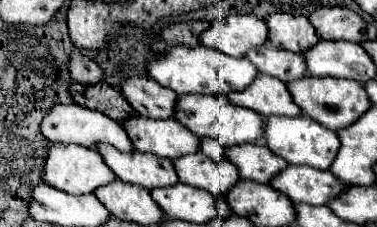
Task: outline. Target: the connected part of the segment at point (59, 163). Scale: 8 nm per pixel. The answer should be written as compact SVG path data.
M48 142L44 170L42 170L42 180L48 186L54 186L68 194L90 194L92 190L112 182L114 178L116 176L110 172L110 168L106 166L106 162L100 158L100 154L96 150L84 148L84 146L62 144L62 142Z

